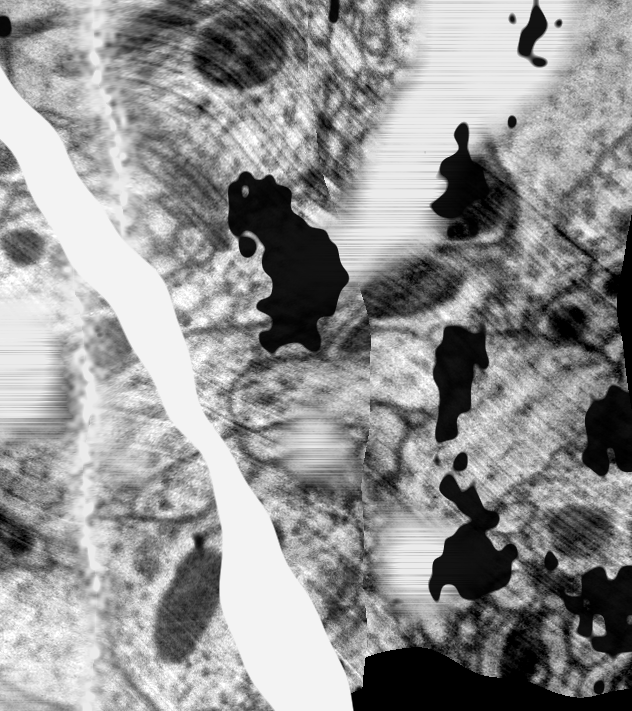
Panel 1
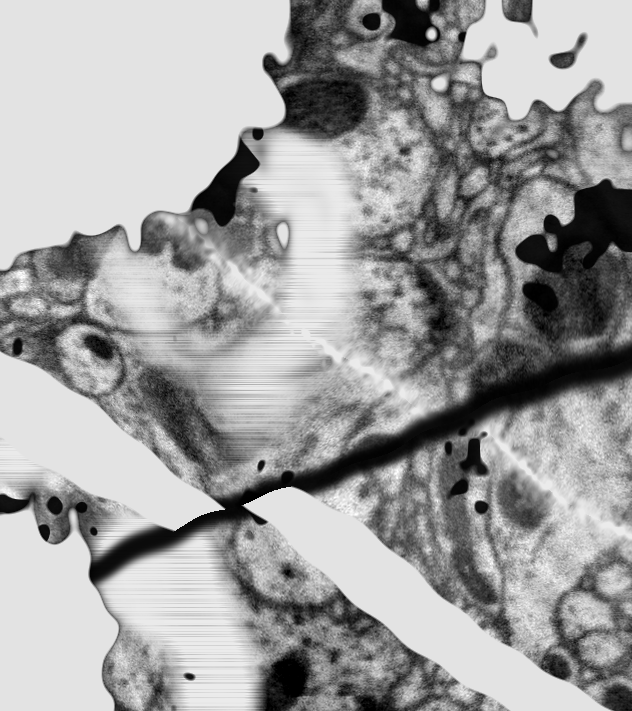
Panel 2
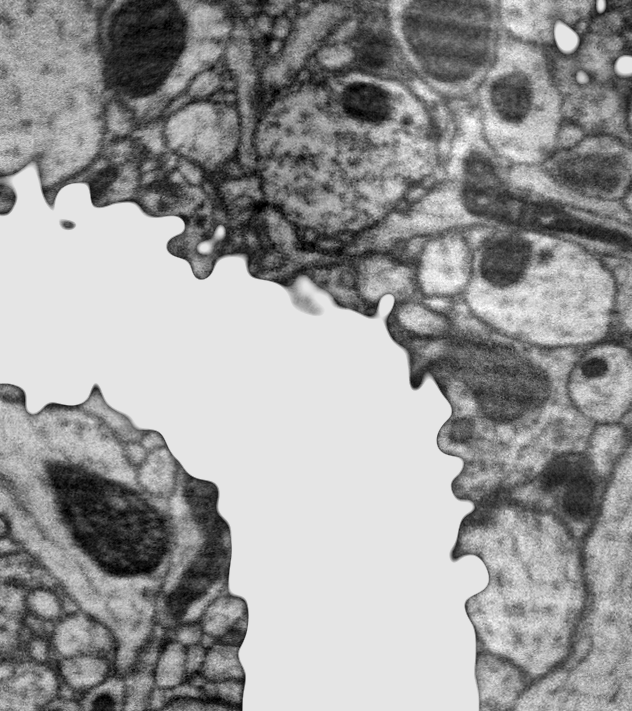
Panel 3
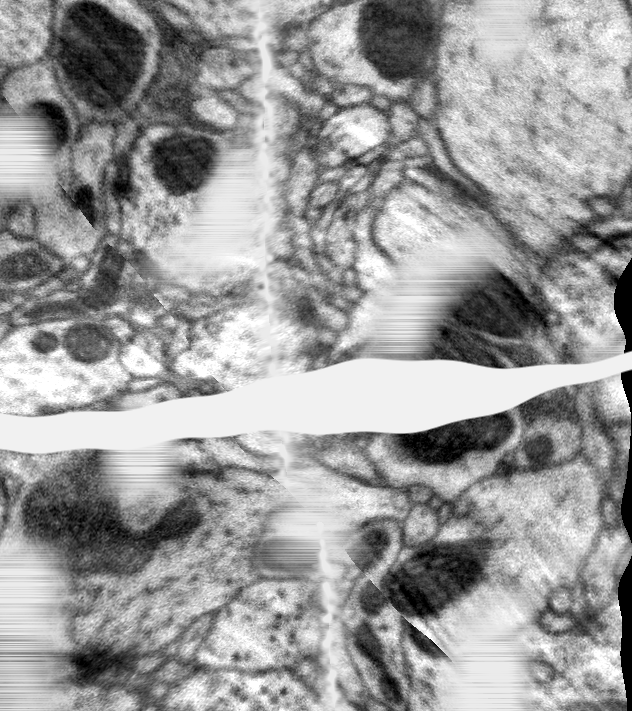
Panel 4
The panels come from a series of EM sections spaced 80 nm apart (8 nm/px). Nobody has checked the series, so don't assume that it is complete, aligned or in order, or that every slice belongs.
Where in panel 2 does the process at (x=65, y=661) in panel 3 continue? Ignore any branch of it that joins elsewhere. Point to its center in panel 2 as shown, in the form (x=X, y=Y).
(x=603, y=650)

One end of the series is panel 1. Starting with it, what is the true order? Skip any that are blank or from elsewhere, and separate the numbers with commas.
1, 2, 4, 3

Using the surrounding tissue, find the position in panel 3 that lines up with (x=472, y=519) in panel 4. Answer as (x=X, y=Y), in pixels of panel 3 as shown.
(x=94, y=459)

